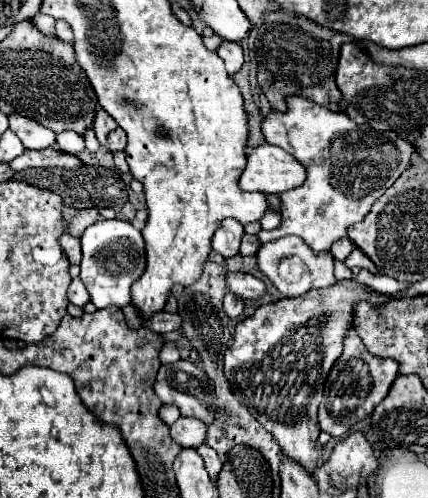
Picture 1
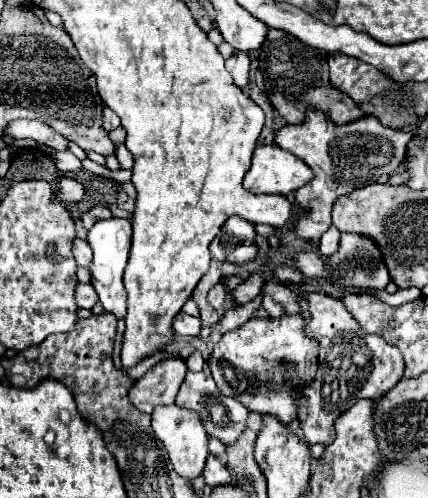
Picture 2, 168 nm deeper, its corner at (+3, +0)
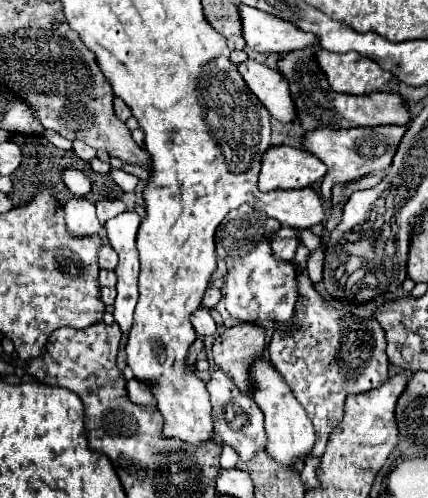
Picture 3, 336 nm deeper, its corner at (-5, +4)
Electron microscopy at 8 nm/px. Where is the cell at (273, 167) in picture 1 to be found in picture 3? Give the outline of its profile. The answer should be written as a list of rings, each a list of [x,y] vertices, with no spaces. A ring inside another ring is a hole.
[[[288,145],[270,147],[262,157],[262,171],[258,179],[260,191],[304,189],[326,175],[326,165],[310,151]]]

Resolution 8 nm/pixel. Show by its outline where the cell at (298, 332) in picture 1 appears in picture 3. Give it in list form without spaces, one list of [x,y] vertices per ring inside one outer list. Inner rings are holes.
[[[240,323],[240,325],[234,325],[226,331],[222,331],[216,339],[214,339],[214,345],[212,345],[212,359],[214,363],[226,373],[232,377],[232,381],[236,383],[236,387],[240,387],[240,391],[244,393],[250,393],[252,391],[252,385],[250,385],[250,373],[248,373],[248,367],[252,365],[252,361],[262,355],[262,349],[264,349],[264,329],[254,325],[254,323]]]

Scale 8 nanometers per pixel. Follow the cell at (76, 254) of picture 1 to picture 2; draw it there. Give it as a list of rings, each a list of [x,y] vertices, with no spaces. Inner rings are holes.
[[[76,237],[76,239],[72,241],[72,253],[74,253],[74,259],[76,259],[76,263],[78,263],[80,267],[88,267],[88,265],[90,265],[92,251],[90,251],[90,247],[88,247],[86,241],[82,241],[82,239]]]

